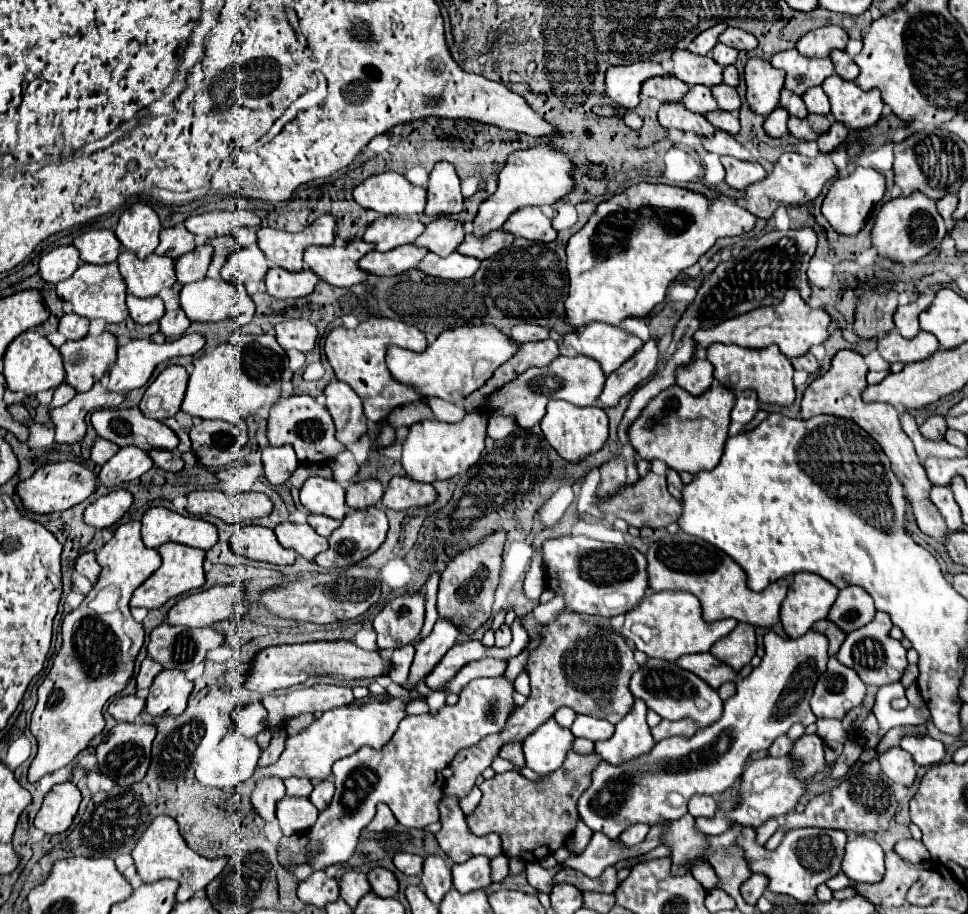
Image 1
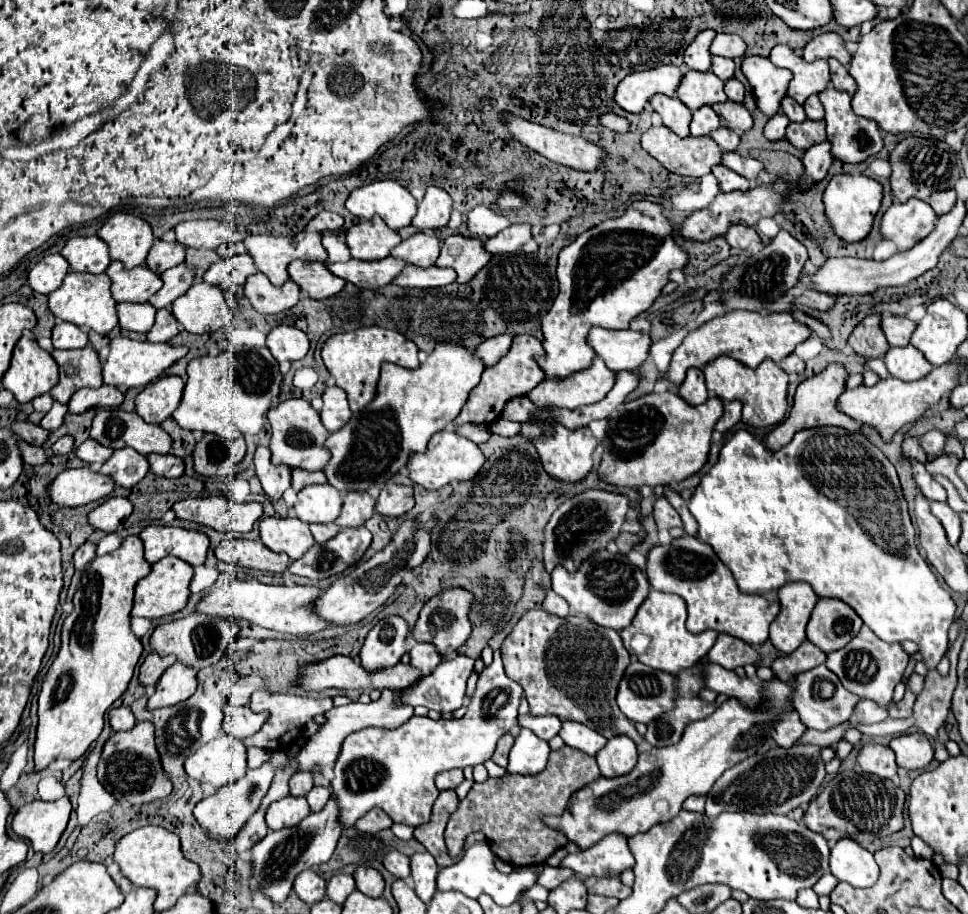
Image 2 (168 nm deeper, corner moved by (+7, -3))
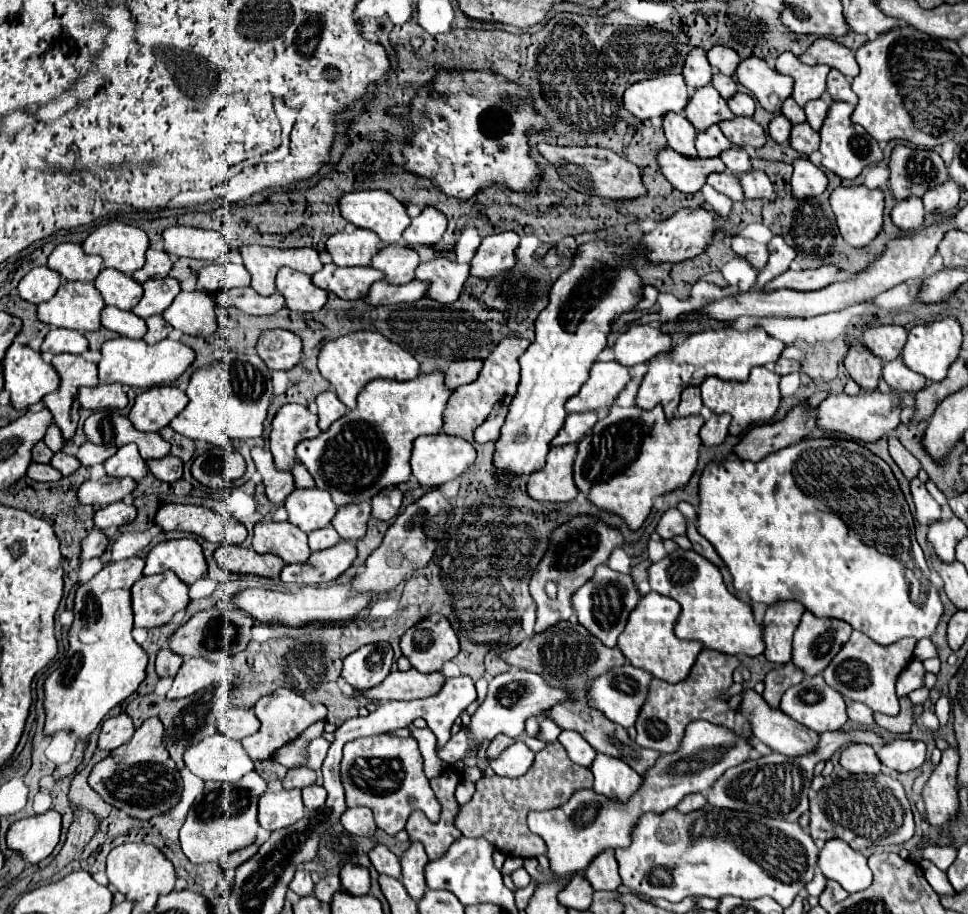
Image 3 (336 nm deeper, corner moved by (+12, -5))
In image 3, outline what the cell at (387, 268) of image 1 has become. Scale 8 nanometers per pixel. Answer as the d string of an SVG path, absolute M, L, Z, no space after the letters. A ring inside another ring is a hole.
M333 263L323 265L323 269L311 277L313 285L317 285L319 289L325 289L349 301L365 297L367 289L379 279L383 279L383 273L379 273L377 269L371 269L371 267L343 269Z

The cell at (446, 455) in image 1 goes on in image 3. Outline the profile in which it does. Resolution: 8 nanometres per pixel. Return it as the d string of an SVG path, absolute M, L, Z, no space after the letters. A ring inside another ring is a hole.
M445 433L429 435L429 437L417 437L413 441L413 453L411 453L411 469L413 477L427 489L439 487L455 477L459 477L471 463L475 461L475 449L469 441L461 437L451 437Z

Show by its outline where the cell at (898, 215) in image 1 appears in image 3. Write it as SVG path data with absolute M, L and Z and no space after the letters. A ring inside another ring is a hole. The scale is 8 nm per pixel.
M909 197L907 201L901 201L893 211L891 211L893 223L903 229L903 231L915 231L923 225L923 201L919 197Z

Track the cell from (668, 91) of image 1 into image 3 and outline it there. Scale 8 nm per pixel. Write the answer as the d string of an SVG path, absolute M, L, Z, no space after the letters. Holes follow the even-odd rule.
M669 113L667 117L663 117L663 129L671 149L675 149L683 157L691 157L691 159L697 157L697 149L695 149L697 129L685 119L683 113Z

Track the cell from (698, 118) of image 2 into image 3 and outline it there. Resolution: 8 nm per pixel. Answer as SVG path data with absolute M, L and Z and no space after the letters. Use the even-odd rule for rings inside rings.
M717 125L707 129L707 133L697 135L697 151L699 151L701 159L719 157L719 153L723 153L727 149L731 149L731 141L727 141L727 137L723 137L723 133Z

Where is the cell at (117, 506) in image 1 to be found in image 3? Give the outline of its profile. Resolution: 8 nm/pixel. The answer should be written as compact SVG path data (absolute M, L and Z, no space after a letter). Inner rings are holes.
M119 501L119 503L111 503L99 509L93 519L95 519L95 527L107 529L107 527L121 527L125 523L131 523L135 517L137 517L135 505L127 501Z

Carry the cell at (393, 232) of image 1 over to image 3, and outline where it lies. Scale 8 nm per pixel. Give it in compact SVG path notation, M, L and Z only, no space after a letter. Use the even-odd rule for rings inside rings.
M355 229L353 233L335 233L327 239L325 251L339 267L369 265L373 255L381 249L379 237L367 229Z

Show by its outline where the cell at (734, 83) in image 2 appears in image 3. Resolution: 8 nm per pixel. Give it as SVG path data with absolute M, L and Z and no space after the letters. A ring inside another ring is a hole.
M737 93L727 103L729 103L729 109L737 117L753 117L753 113L755 113L755 101L749 95L745 95L745 93Z

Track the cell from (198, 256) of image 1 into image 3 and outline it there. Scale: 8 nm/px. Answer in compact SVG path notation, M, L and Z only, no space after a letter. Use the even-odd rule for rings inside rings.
M165 277L165 279L151 279L143 285L145 293L141 297L141 301L133 307L133 313L141 319L147 319L151 315L161 315L163 309L167 309L171 305L171 301L175 299L175 295L179 295L179 281L173 277Z

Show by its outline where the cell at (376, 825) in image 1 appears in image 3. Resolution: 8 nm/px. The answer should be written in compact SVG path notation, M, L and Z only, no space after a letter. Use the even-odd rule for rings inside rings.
M353 807L347 809L341 817L343 827L353 833L353 835L367 835L371 837L375 833L375 821L373 821L373 813L367 807Z

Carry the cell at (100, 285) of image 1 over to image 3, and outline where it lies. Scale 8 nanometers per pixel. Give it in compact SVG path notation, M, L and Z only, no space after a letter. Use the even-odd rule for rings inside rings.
M63 281L57 289L55 297L37 305L37 319L51 325L51 327L63 327L63 329L75 329L75 331L95 331L101 327L99 315L105 307L101 293L95 289L93 283L79 283L79 281Z

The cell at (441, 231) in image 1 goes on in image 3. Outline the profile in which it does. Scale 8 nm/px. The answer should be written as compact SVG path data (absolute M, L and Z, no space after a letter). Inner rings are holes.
M405 245L383 247L371 261L371 267L385 273L385 281L391 285L409 283L415 277L419 255L415 249Z

